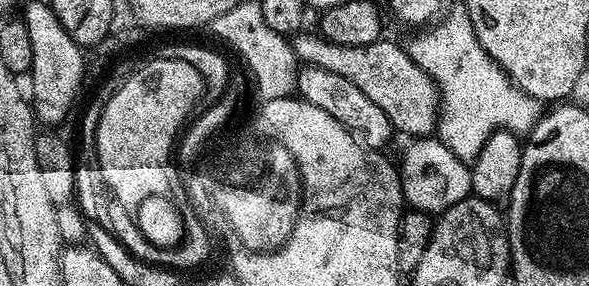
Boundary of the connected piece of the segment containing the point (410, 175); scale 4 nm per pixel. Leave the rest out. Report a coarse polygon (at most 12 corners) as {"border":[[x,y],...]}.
{"border":[[436,136],[399,160],[409,209],[440,215],[470,196],[473,174]]}

